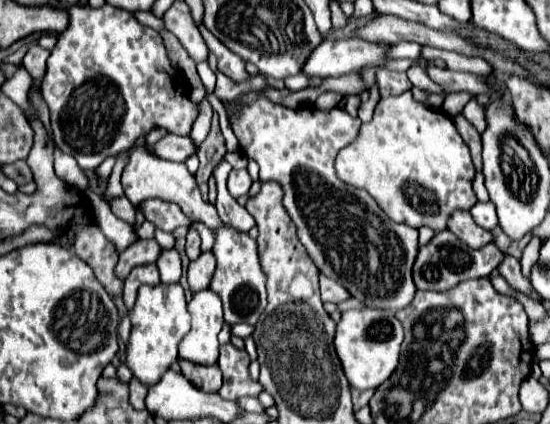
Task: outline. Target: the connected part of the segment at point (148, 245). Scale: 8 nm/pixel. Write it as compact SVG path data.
M135 240L127 250L121 252L119 264L115 268L119 278L127 278L127 274L145 262L155 262L161 254L161 246L155 240Z

